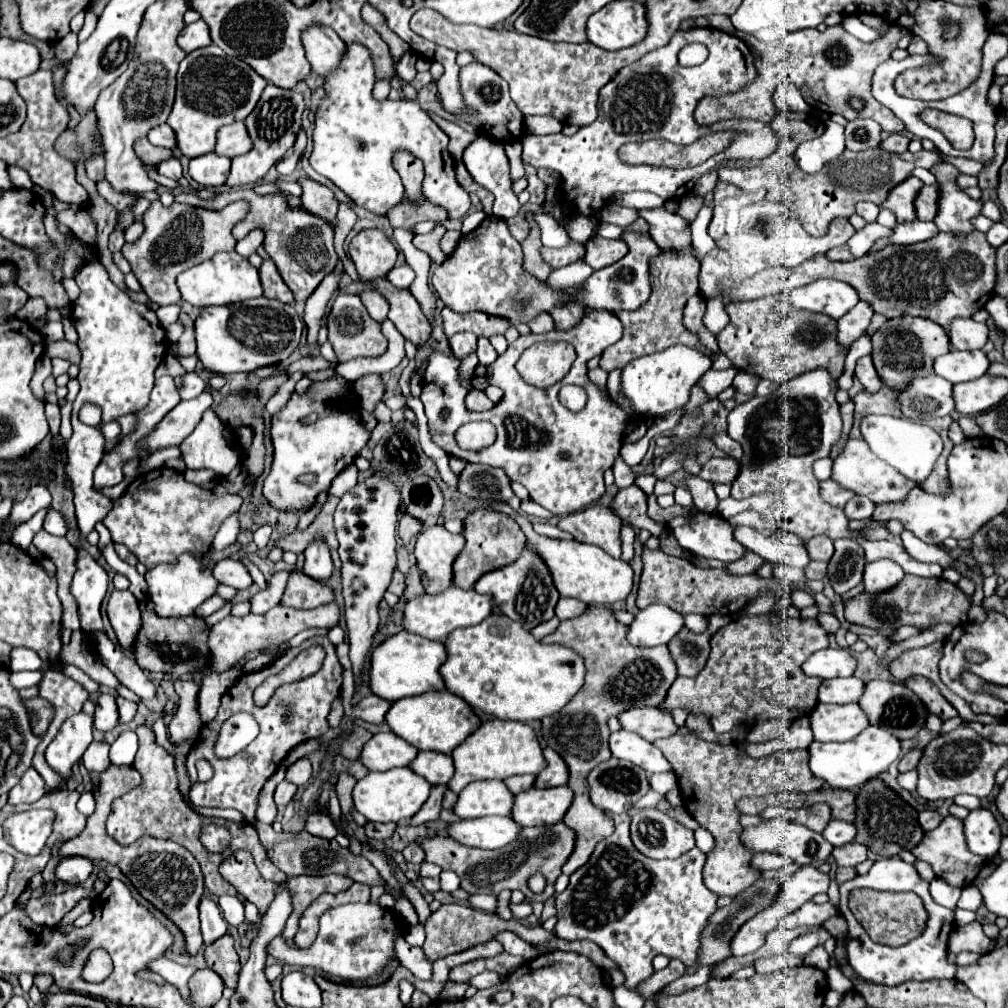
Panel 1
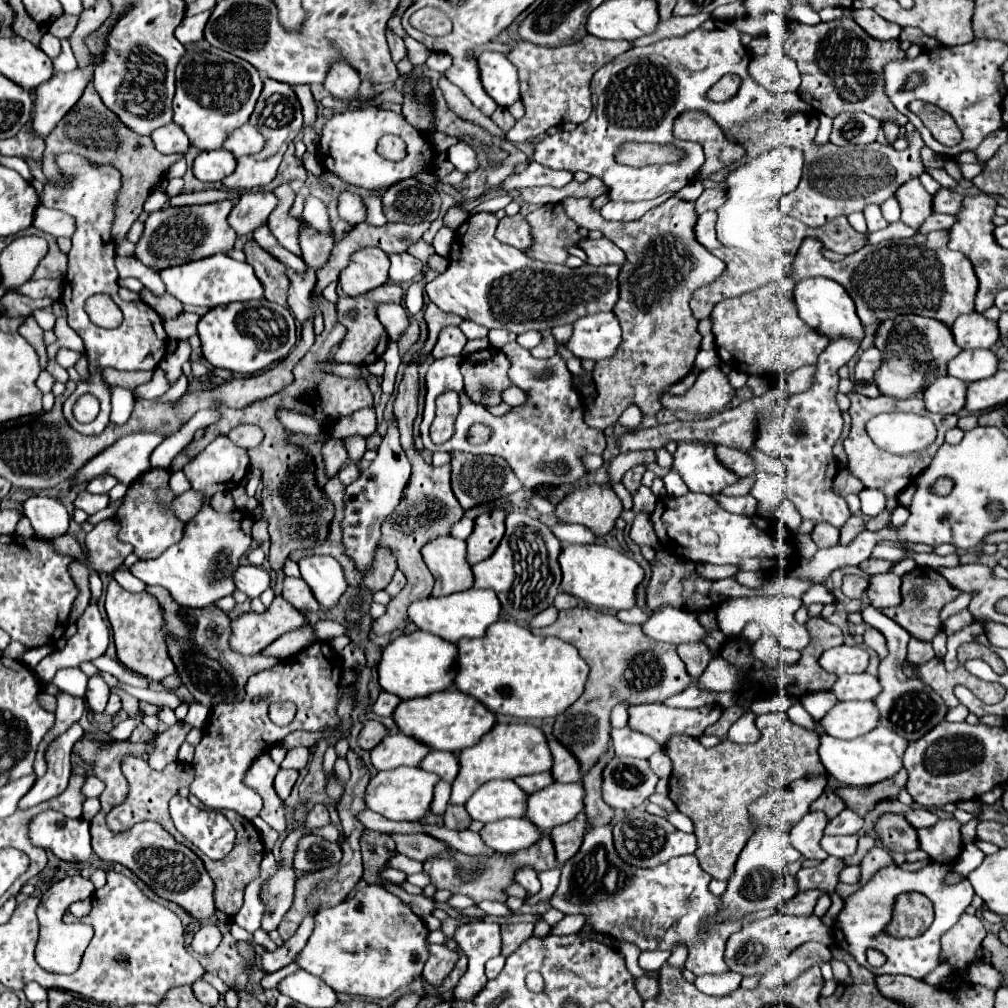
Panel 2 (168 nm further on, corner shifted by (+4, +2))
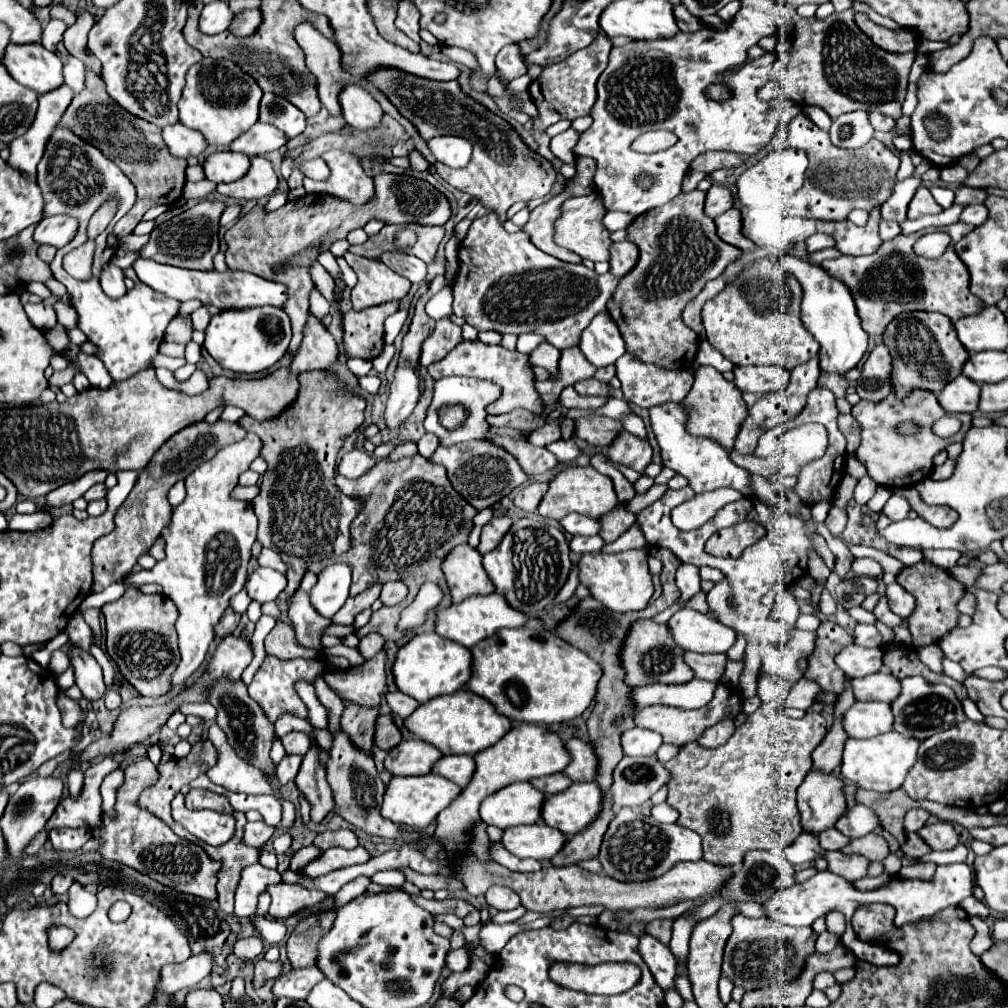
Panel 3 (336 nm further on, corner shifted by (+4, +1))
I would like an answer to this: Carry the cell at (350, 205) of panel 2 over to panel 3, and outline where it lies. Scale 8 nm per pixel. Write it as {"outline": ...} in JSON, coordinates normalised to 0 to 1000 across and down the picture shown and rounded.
{"outline":[[[319,156],[308,158],[308,160],[300,160],[298,162],[298,170],[302,172],[302,176],[308,176],[308,178],[323,178],[327,174],[327,168],[325,168],[325,164],[321,162]]]}

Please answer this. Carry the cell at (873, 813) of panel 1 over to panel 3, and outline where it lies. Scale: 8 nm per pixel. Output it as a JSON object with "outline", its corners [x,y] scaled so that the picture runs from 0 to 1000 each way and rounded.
{"outline":[[[901,826],[901,834],[895,838],[895,846],[899,846],[905,852],[913,852],[915,848],[923,846],[923,838],[919,838],[909,826]]]}

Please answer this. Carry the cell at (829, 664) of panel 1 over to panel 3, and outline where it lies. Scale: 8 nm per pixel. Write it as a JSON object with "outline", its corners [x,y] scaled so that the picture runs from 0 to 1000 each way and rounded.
{"outline":[[[841,640],[837,642],[831,652],[829,652],[829,660],[845,672],[857,672],[863,668],[871,668],[877,658],[875,658],[875,644],[861,644],[861,642],[853,642],[853,640]]]}

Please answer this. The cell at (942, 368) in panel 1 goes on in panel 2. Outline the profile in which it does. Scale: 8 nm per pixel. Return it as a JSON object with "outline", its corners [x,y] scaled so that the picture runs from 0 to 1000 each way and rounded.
{"outline":[[[954,347],[940,359],[940,371],[956,379],[968,379],[990,367],[990,355],[984,347]]]}

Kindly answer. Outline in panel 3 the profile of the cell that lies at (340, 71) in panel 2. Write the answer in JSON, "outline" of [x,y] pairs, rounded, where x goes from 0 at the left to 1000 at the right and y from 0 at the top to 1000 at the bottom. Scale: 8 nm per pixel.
{"outline":[[[345,84],[337,92],[337,104],[343,122],[357,130],[367,130],[379,124],[379,114],[381,114],[379,106],[365,90],[353,84]]]}

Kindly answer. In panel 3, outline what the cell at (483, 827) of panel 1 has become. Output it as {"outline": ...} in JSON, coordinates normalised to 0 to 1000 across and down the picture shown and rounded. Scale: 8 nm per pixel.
{"outline":[[[530,816],[530,818],[514,818],[504,820],[498,838],[512,850],[520,852],[532,852],[532,854],[544,854],[548,852],[562,836],[562,828],[554,822],[544,820],[542,816]]]}

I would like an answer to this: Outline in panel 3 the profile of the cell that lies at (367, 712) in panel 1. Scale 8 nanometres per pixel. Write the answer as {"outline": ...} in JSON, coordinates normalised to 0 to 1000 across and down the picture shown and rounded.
{"outline":[[[399,686],[385,688],[385,689],[383,689],[383,693],[385,693],[385,699],[387,699],[389,707],[397,709],[399,713],[403,713],[405,709],[409,709],[409,705],[417,699],[413,693],[409,693],[407,689],[403,689],[403,688],[399,688]]]}

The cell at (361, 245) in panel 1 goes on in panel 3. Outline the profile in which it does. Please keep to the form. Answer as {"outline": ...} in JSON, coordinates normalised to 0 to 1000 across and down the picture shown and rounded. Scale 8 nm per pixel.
{"outline":[[[343,251],[341,255],[355,273],[355,283],[349,287],[349,303],[353,309],[385,299],[397,299],[405,293],[409,281],[385,267],[379,259],[367,259],[351,251]]]}

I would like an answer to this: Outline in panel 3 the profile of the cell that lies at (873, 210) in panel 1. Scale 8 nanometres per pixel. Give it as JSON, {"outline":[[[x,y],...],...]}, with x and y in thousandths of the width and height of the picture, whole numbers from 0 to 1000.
{"outline":[[[875,217],[875,221],[873,221],[873,235],[875,235],[877,239],[883,239],[883,237],[891,235],[893,231],[895,231],[895,227],[893,227],[893,223],[891,223],[891,221],[877,219],[877,217]]]}

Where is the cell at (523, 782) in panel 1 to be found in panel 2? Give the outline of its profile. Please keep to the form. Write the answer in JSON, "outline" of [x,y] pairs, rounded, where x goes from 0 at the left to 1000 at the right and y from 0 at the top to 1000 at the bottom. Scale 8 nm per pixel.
{"outline":[[[536,766],[536,768],[526,768],[526,770],[516,770],[516,772],[510,772],[510,776],[522,786],[522,788],[528,788],[532,784],[538,784],[542,782],[544,778],[548,778],[548,768],[546,766]]]}

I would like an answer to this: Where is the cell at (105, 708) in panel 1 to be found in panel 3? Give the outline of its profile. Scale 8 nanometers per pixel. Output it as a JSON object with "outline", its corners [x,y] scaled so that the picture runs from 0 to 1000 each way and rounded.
{"outline":[[[75,640],[69,642],[67,652],[75,666],[75,680],[81,684],[83,691],[87,695],[99,693],[105,686],[105,680],[101,674],[101,662],[95,658],[95,654],[87,646],[83,646]]]}

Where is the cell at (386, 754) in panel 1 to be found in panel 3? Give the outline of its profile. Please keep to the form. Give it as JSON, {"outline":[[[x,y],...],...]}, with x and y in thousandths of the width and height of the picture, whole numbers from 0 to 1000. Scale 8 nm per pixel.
{"outline":[[[399,735],[383,751],[383,763],[389,769],[425,769],[438,747],[421,735]]]}

